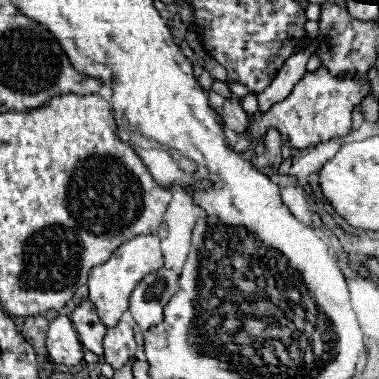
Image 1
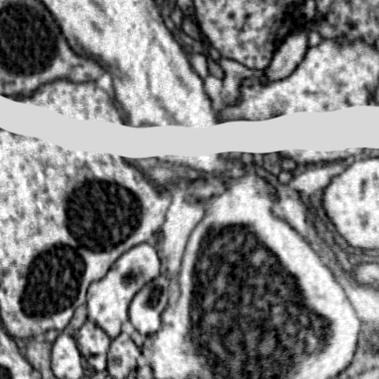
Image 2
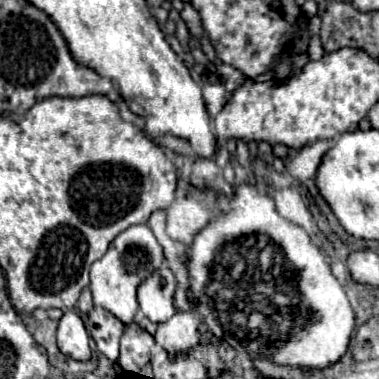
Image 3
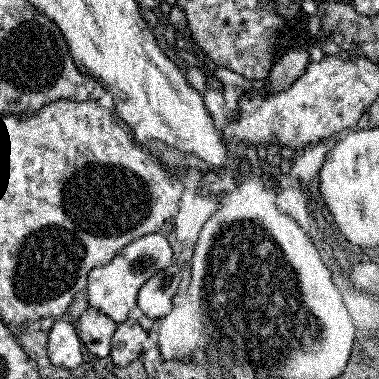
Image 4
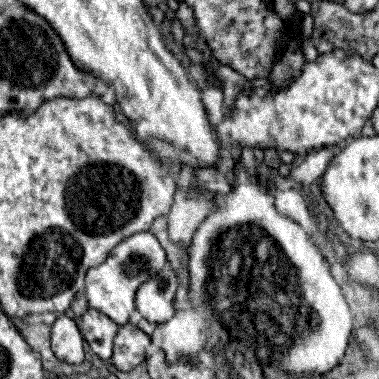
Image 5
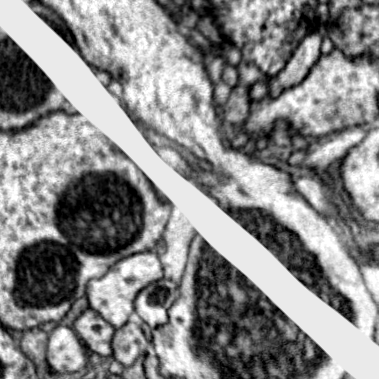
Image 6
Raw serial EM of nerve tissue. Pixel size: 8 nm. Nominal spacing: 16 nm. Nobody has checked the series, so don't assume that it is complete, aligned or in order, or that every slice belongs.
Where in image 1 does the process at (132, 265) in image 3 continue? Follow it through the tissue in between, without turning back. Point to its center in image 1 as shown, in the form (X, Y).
(111, 284)

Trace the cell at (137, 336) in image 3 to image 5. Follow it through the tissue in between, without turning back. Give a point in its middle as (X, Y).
(131, 345)

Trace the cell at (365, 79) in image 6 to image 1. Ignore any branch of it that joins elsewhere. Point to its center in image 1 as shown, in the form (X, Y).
(315, 110)

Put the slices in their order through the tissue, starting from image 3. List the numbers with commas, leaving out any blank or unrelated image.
3, 5, 4, 2, 6, 1

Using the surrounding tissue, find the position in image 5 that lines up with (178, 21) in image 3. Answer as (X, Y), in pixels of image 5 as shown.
(173, 21)

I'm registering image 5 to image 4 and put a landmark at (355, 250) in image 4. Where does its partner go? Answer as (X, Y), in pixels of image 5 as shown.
(356, 243)

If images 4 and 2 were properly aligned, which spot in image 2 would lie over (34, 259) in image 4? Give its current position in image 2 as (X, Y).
(42, 279)

